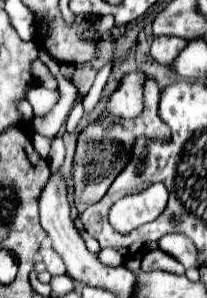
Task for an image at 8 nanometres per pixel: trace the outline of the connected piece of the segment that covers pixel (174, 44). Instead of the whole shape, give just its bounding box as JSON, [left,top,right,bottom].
[152,36,188,66]

